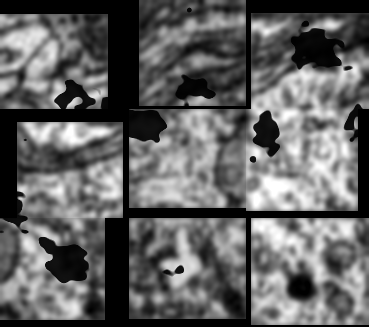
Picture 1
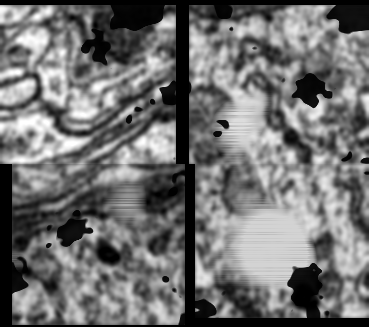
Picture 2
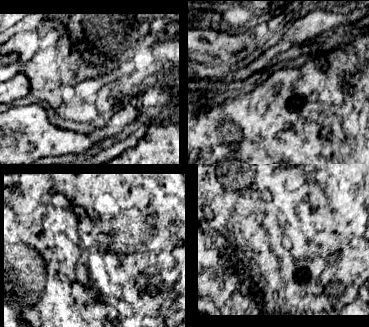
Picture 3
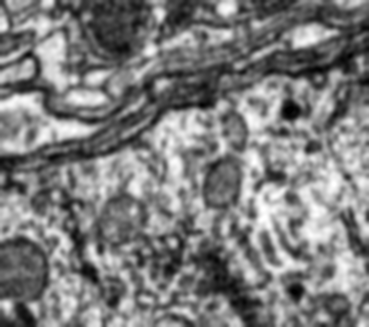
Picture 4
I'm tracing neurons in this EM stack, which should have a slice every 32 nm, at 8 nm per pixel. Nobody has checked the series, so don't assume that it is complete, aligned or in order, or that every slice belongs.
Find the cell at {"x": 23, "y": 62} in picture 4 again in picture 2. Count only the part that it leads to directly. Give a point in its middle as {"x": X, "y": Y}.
{"x": 9, "y": 96}

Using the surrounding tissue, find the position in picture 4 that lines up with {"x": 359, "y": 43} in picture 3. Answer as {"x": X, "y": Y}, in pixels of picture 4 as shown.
{"x": 359, "y": 56}

